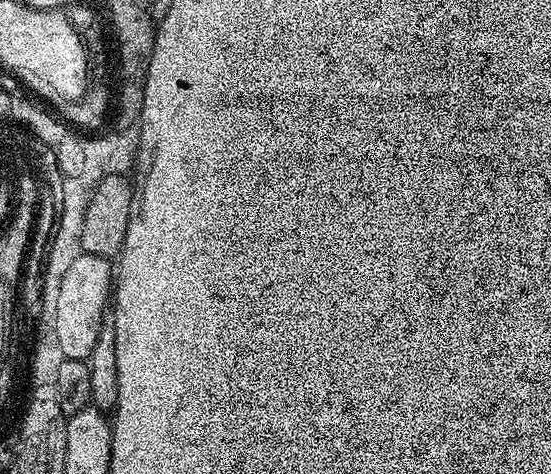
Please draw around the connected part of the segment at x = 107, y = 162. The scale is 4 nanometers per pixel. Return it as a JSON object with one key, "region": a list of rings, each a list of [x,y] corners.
{"region":[[[35,101],[30,106],[16,108],[16,114],[30,122],[44,136],[46,144],[52,150],[53,161],[57,162],[64,174],[62,176],[69,181],[90,179],[92,182],[103,176],[122,174],[129,167],[131,169],[137,159],[138,146],[141,143],[141,122],[138,120],[117,120],[116,132],[108,132],[102,138],[82,138],[56,117],[42,110]]]}

